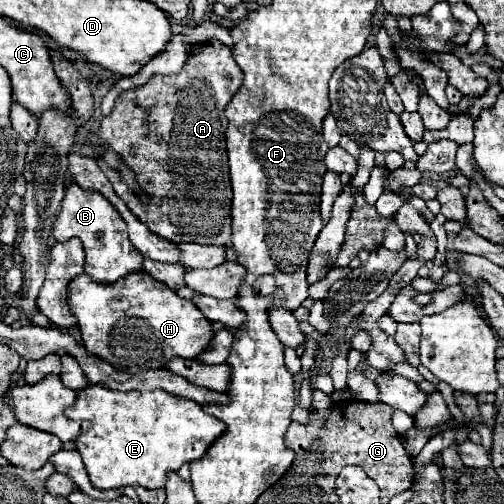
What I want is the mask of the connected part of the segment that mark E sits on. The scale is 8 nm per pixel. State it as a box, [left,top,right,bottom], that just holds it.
[65,385,227,491]

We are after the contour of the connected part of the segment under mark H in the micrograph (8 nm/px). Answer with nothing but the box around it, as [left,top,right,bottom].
[69,271,213,373]

